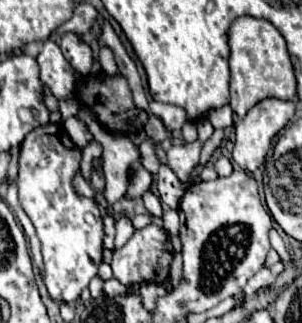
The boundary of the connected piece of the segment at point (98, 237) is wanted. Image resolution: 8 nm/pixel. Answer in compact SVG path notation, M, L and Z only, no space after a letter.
M47 124L29 132L21 144L17 190L19 202L35 226L45 262L45 286L53 300L75 302L97 274L103 252L103 222L99 208L75 194L71 182L81 162L81 150L59 124Z

